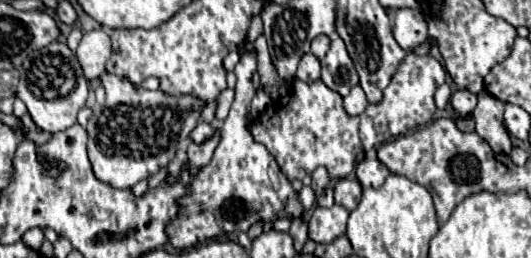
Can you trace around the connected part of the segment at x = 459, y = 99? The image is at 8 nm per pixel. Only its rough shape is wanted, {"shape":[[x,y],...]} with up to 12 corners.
{"shape":[[457,91],[451,105],[460,117],[470,116],[477,105],[477,95]]}

